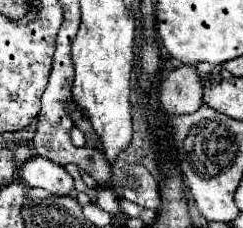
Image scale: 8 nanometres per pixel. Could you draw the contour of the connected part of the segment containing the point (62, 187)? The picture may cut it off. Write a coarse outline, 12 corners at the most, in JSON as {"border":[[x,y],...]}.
{"border":[[29,159],[21,177],[53,195],[71,195],[73,177],[49,159]]}

